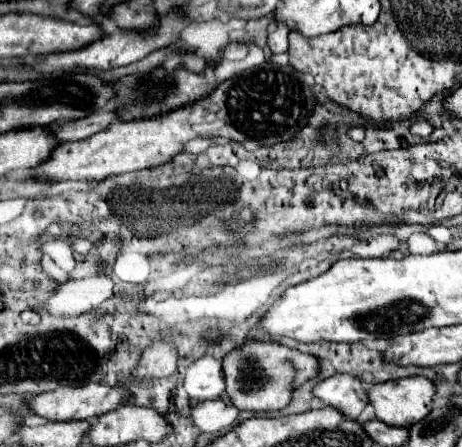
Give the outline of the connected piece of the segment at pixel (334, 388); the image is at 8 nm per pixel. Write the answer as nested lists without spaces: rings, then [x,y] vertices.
[[[331,376],[313,386],[313,396],[325,406],[339,410],[345,418],[357,420],[357,416],[367,406],[367,394],[361,380],[353,376]]]

